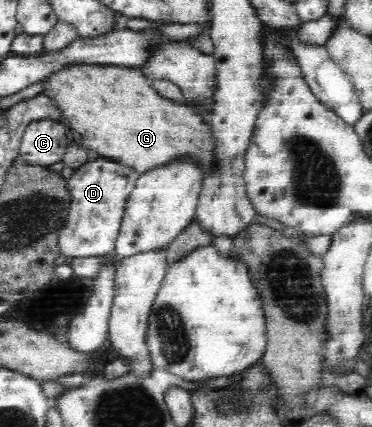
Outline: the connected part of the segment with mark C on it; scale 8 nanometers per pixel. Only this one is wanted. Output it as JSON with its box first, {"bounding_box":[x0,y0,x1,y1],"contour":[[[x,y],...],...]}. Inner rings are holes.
{"bounding_box":[18,120,67,167],"contour":[[[40,120],[25,128],[18,154],[31,166],[49,167],[65,158],[67,132],[62,122]]]}

